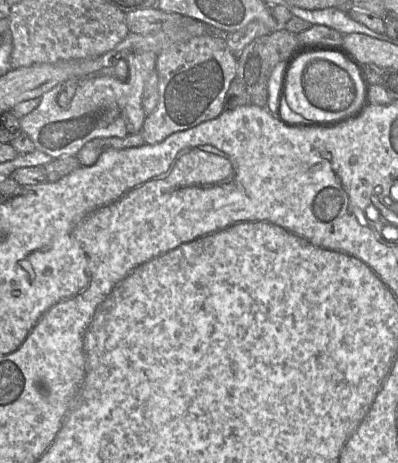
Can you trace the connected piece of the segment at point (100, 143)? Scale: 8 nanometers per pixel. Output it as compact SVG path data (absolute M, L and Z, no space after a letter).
M141 131L125 138L96 138L87 142L75 155L81 166L95 164L100 155L108 149L126 149L145 144Z

